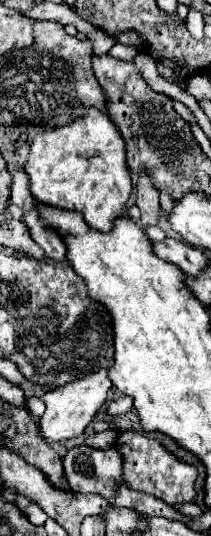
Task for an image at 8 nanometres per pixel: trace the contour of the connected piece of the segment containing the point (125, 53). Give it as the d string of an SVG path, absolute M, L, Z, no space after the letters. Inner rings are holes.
M115 44L115 46L109 50L109 54L115 56L115 58L133 62L133 58L135 58L135 54L137 54L137 48L133 48L133 46L123 46L123 44Z

